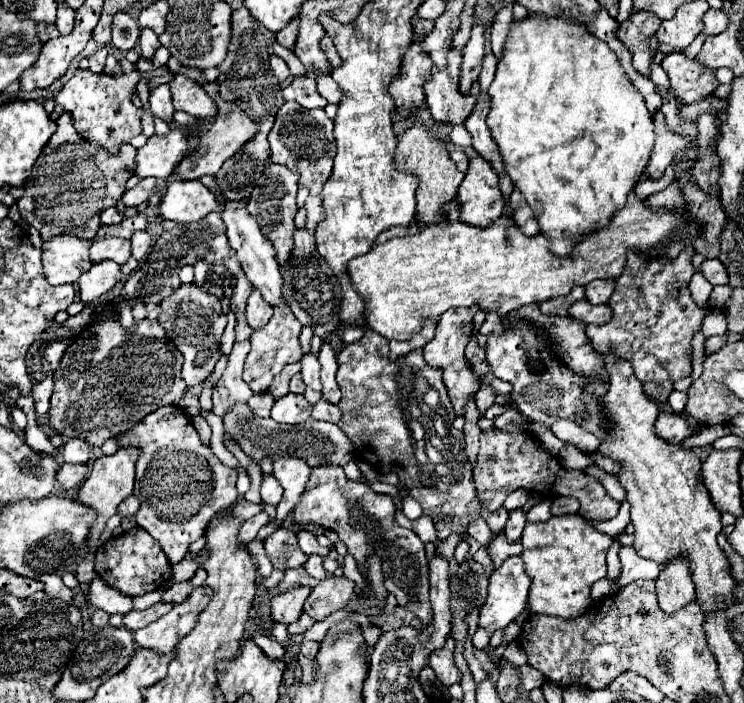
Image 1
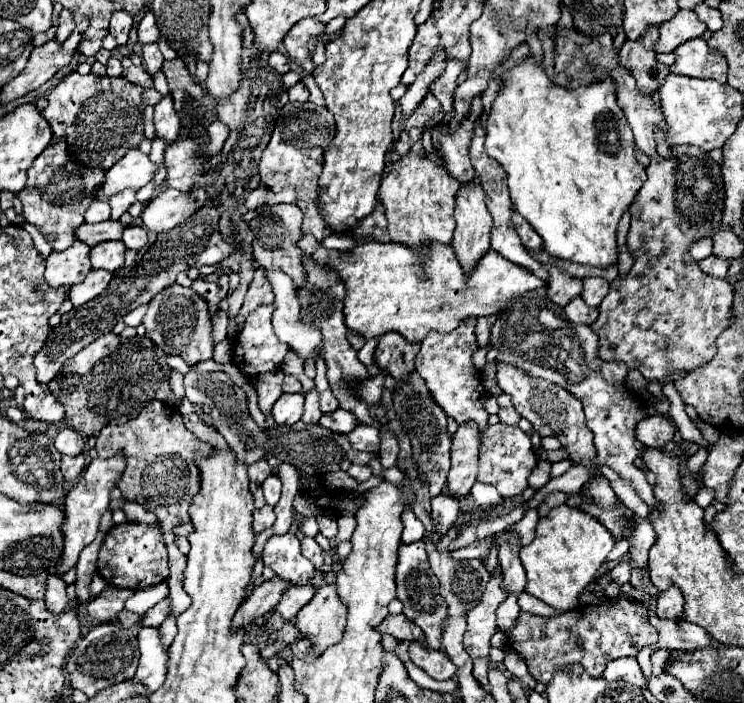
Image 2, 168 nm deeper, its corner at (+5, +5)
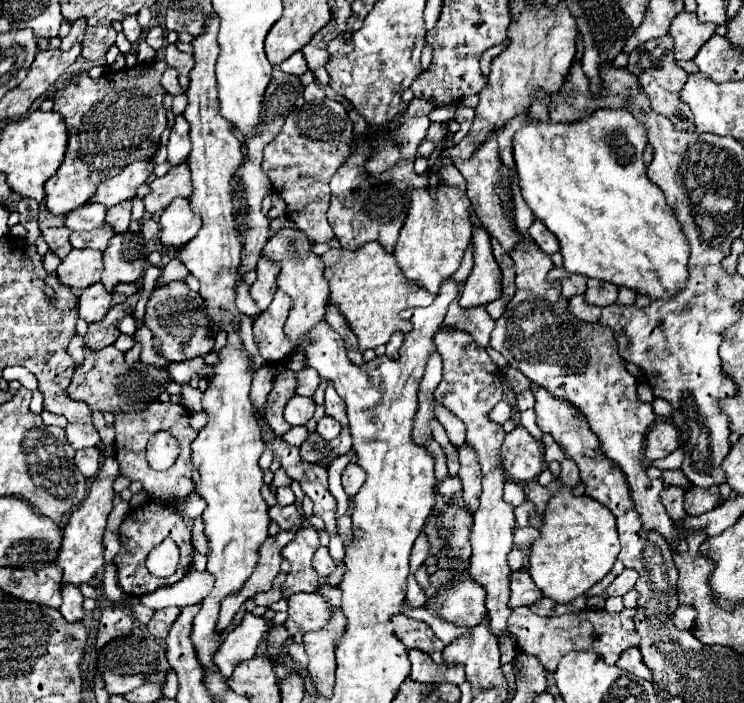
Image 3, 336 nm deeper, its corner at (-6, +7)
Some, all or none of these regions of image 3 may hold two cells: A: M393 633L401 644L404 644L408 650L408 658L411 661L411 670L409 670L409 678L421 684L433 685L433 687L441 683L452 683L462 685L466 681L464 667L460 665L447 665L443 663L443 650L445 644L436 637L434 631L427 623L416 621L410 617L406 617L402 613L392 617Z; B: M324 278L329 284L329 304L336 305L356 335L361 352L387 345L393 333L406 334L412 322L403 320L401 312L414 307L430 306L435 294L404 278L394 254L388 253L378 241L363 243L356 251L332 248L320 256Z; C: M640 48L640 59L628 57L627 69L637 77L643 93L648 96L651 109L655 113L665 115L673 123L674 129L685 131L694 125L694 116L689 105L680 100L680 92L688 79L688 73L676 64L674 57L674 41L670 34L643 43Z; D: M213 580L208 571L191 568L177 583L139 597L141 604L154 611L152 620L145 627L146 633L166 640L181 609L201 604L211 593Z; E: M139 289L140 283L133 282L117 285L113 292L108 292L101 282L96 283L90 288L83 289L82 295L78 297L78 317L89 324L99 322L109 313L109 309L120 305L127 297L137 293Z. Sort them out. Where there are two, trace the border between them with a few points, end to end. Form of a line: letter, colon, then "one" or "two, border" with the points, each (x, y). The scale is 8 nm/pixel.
A: two, border (409, 650), (411, 648), (418, 648), (435, 662), (442, 663)
B: one
C: one
D: two, border (180, 610), (175, 606), (167, 606), (159, 608), (154, 612)
E: one

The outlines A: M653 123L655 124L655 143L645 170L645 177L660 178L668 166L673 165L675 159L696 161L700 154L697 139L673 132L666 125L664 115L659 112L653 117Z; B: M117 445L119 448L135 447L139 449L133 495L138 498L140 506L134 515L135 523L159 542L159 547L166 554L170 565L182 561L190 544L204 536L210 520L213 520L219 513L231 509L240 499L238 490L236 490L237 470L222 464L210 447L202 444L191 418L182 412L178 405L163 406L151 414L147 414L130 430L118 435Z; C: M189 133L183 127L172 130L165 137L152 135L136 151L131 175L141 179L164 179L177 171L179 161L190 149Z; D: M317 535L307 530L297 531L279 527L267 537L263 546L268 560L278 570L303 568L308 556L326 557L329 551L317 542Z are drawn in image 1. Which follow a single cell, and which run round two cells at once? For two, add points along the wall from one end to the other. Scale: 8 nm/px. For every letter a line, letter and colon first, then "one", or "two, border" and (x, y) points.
A: one
B: one
C: one
D: two, border (297, 533), (299, 549), (307, 557)

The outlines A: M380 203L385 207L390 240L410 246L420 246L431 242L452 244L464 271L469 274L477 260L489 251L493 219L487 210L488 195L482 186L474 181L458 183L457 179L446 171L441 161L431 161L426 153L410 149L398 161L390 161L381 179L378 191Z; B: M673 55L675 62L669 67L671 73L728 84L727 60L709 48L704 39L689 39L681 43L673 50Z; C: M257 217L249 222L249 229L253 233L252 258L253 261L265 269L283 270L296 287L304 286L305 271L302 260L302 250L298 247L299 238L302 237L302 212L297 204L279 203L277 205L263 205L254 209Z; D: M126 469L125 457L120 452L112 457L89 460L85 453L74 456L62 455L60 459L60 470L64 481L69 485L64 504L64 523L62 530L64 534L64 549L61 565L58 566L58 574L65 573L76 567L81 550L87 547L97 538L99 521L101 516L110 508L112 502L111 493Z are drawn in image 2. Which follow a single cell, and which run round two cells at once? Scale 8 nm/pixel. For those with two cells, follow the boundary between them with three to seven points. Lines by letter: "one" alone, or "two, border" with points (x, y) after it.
A: two, border (461, 184), (455, 194), (453, 210), (455, 225), (451, 243)
B: one
C: one
D: two, border (87, 460), (83, 472), (74, 483), (69, 485)

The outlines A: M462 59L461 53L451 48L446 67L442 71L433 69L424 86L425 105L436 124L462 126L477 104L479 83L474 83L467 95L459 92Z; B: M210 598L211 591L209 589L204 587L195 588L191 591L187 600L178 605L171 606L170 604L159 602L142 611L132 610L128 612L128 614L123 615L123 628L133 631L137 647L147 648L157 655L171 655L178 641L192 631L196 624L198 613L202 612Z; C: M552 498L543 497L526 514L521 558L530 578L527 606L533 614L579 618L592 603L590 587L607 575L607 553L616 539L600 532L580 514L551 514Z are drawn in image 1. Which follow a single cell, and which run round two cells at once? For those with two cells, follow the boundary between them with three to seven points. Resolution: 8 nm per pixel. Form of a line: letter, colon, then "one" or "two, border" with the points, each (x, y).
A: one
B: two, border (172, 606), (158, 619), (133, 631)
C: two, border (552, 517), (539, 521), (527, 523)

